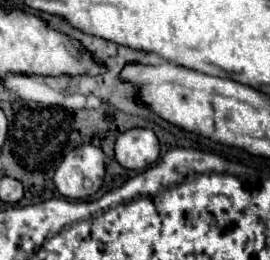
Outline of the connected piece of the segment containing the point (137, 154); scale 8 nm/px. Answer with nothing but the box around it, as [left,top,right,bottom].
[114,128,160,170]

